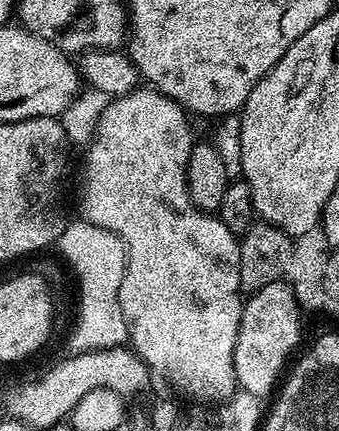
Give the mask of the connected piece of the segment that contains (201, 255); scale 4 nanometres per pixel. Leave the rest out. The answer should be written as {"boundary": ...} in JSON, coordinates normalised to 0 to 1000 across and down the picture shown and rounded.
{"boundary":[[[401,206],[378,220],[330,227],[327,241],[295,265],[292,292],[277,323],[254,343],[257,362],[245,369],[245,494],[242,506],[280,524],[298,524],[354,548],[372,573],[375,613],[366,647],[351,675],[357,722],[369,735],[375,782],[401,824],[422,831],[460,872],[484,870],[504,889],[519,889],[540,907],[578,916],[587,926],[646,926],[678,919],[693,886],[687,819],[699,800],[699,773],[711,754],[720,687],[705,664],[705,555],[625,492],[599,490],[563,464],[552,427],[552,376],[569,339],[563,285],[555,260],[543,258],[516,232],[478,220],[454,206]]]}

